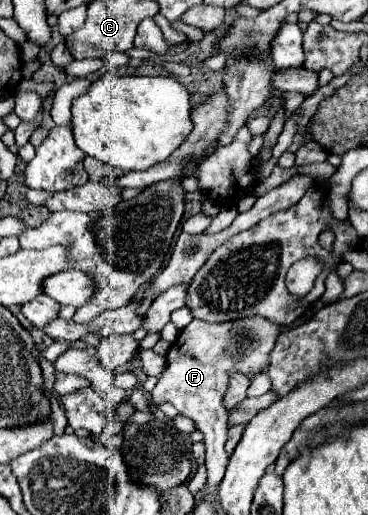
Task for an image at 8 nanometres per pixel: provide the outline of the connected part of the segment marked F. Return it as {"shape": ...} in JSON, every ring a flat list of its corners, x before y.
{"shape":[[254,316,224,324,210,324,204,320,192,320,172,344,168,352,168,366,158,380,152,394,152,404,170,402,182,416,194,420,196,430,204,434,206,446,206,490,210,494,218,494,220,480,224,478,228,466,228,454,224,450,226,434,228,434,228,410,222,404,222,398,228,388,228,378,232,372,260,372,270,362,270,352,274,348,278,332,278,324]]}

